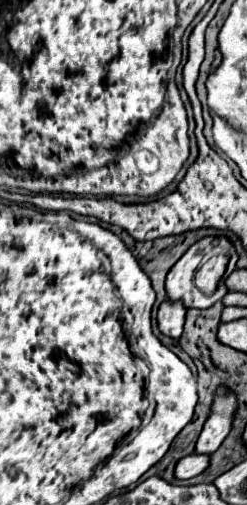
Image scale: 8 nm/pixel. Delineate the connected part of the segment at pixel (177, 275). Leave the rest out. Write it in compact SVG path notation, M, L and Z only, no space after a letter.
M205 237L201 241L197 241L195 245L191 245L185 255L171 267L171 273L167 273L167 279L165 279L165 291L167 291L167 301L181 301L183 307L191 309L207 309L211 307L213 303L221 301L225 291L217 291L217 293L211 293L211 295L205 295L201 293L195 283L193 283L193 277L195 277L195 269L197 265L201 263L203 255L205 255L205 249L207 247L215 247L217 243L217 237Z

